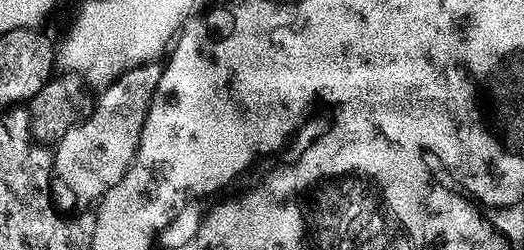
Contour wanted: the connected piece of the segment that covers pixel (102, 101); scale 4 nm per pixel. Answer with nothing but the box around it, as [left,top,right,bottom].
[53,61,163,203]

